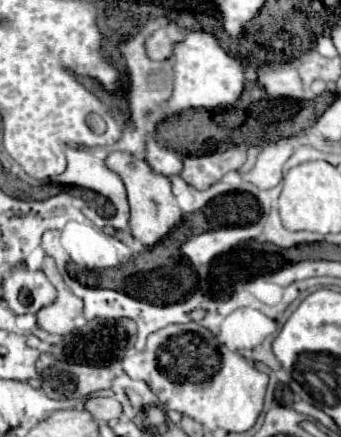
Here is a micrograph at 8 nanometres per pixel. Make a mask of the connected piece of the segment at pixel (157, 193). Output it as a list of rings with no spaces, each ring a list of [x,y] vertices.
[[[112,152],[106,156],[106,166],[116,172],[128,192],[130,204],[130,230],[132,236],[138,238],[144,246],[154,246],[160,238],[164,238],[182,218],[182,210],[176,204],[176,198],[170,190],[170,180],[164,174],[158,174],[150,168],[146,160],[140,160],[128,152]]]

